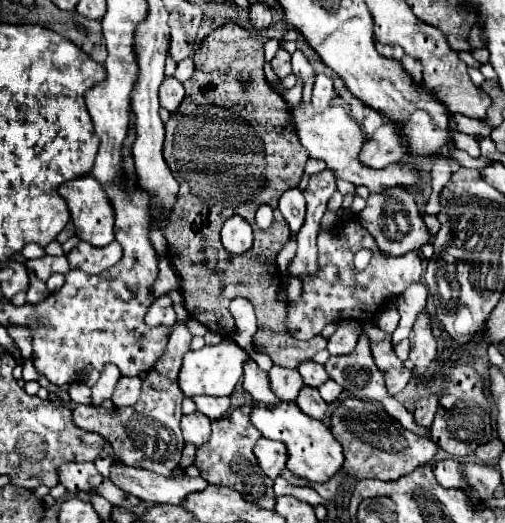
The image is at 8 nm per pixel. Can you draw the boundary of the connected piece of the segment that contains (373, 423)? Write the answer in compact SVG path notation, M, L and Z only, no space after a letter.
M350 397L344 403L338 403L332 409L330 425L332 425L334 437L344 447L346 461L336 477L314 487L326 501L334 499L338 485L346 477L352 477L352 479L372 477L380 481L396 481L404 473L412 473L414 469L430 463L434 455L438 453L438 447L430 439L404 429L398 421L394 421L388 413L384 413L382 407L376 407L370 401L360 401L360 399Z

